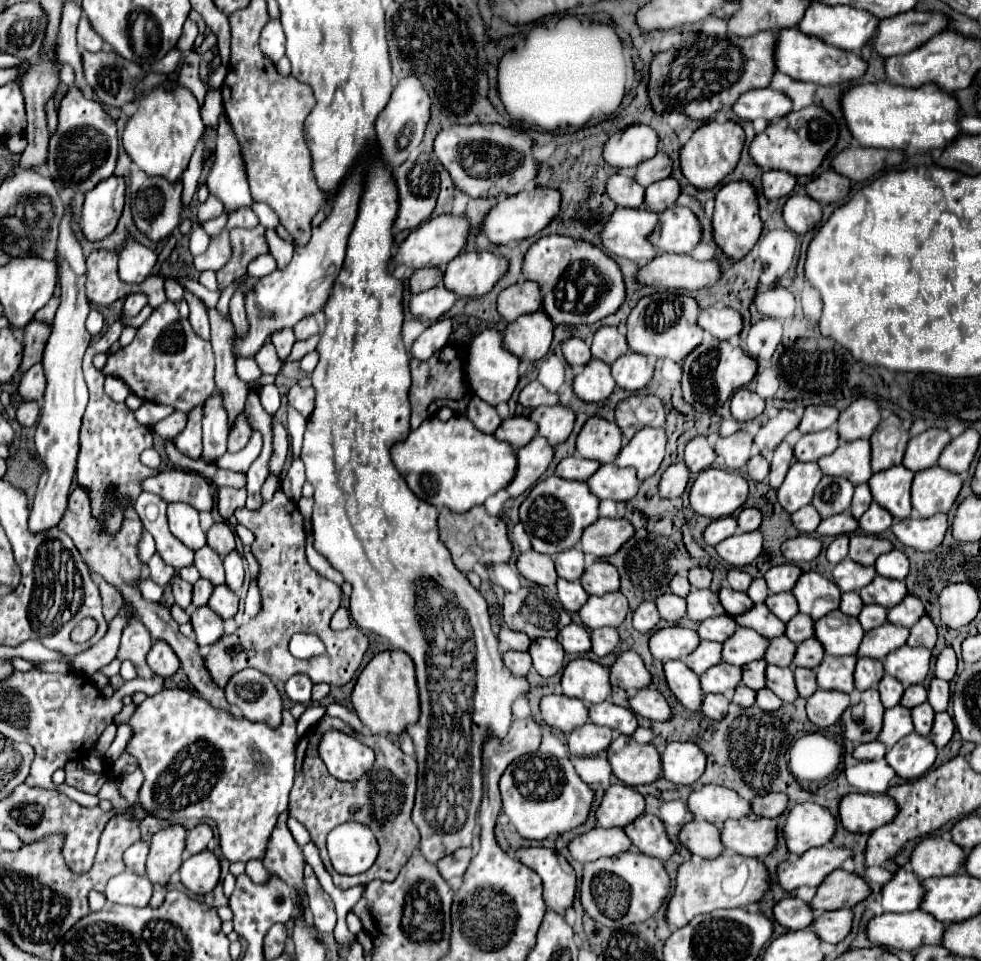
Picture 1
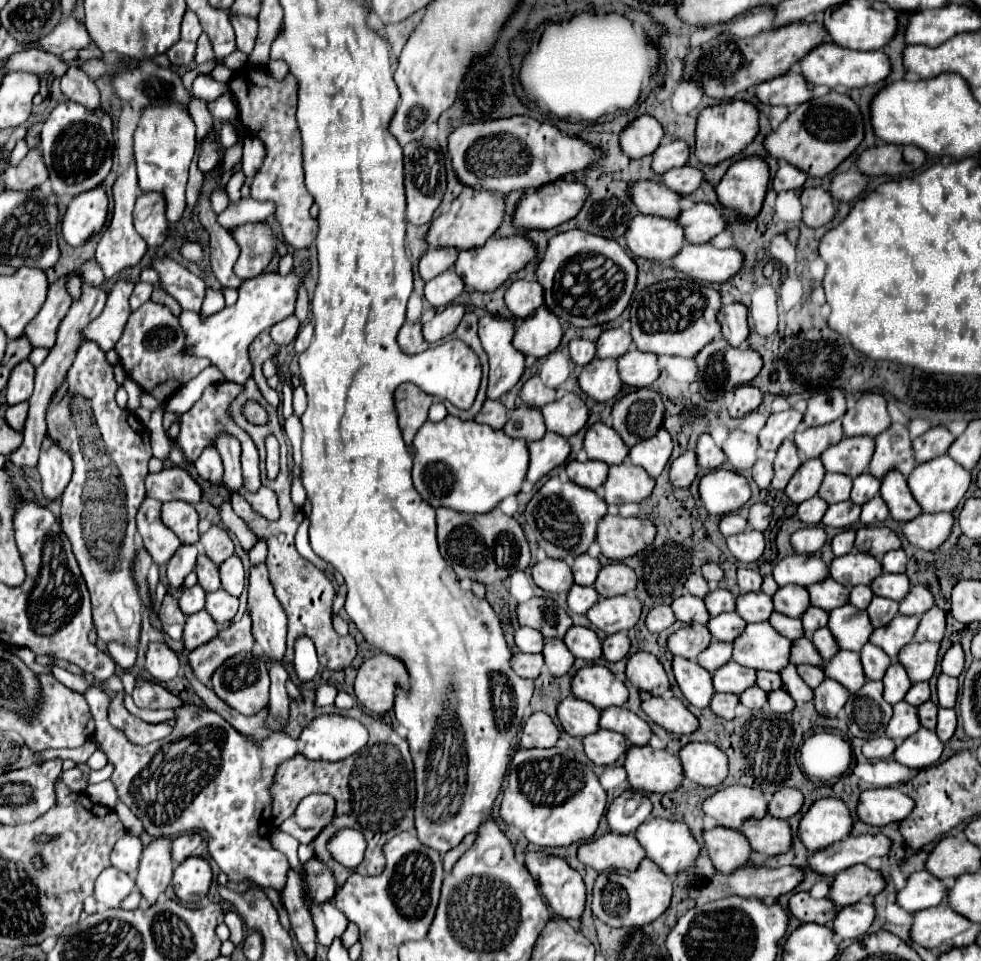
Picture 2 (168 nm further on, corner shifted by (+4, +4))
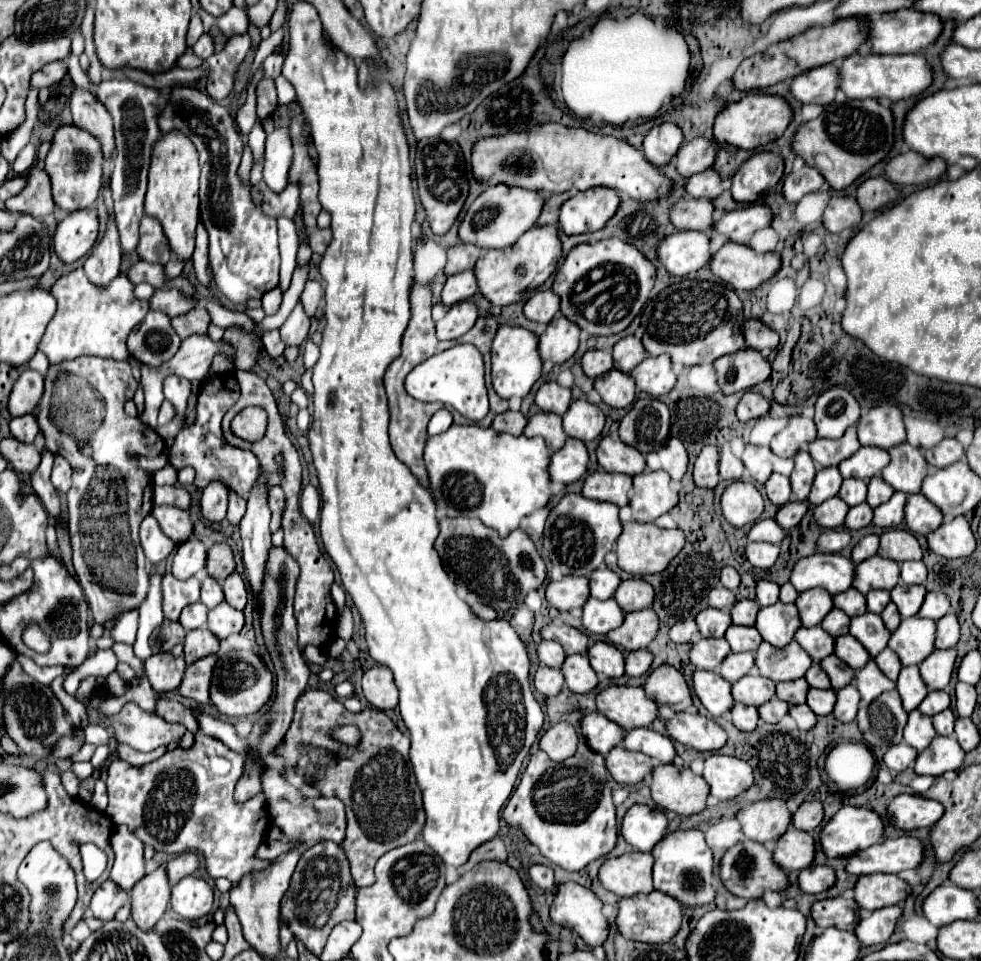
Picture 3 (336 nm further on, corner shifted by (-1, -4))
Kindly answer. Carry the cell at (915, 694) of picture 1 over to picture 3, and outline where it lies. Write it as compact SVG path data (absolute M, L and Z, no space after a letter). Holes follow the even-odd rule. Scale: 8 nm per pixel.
M930 691L926 695L926 699L918 705L918 711L922 711L928 717L932 717L932 715L948 709L948 705L950 705L950 697L948 697L946 691Z

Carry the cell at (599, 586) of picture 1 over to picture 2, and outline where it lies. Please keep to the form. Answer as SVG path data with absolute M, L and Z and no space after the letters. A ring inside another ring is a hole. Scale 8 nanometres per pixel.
M611 563L603 567L601 575L597 577L595 589L601 597L615 597L615 595L629 595L637 587L637 575L631 567L623 563Z

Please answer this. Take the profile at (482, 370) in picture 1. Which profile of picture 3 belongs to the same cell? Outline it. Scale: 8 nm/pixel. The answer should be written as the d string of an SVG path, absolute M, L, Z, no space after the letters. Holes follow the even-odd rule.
M516 325L498 327L492 341L492 387L500 397L504 399L526 397L532 385L538 381L542 371L542 361L536 345L538 345L538 337L524 327L516 327Z

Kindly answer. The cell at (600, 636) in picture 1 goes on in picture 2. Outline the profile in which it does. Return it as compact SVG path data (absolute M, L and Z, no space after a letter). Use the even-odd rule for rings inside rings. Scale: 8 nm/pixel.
M615 633L615 635L609 635L605 641L603 641L603 657L607 661L621 661L623 657L629 655L629 649L631 649L631 641L627 637L627 633Z

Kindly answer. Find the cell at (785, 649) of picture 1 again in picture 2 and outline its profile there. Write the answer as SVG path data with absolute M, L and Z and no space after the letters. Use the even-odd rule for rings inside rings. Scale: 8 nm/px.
M807 637L795 641L795 645L793 645L793 663L795 663L795 665L809 663L809 665L817 665L817 667L821 667L821 669L823 669L823 665L825 665L823 657L819 655L819 651L815 649L815 645L813 645Z

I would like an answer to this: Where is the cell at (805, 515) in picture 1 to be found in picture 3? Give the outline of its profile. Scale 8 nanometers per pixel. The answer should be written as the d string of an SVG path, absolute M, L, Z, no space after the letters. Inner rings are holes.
M832 497L832 499L826 499L822 505L814 507L812 511L814 511L814 521L820 527L836 529L844 523L844 517L848 513L848 505L840 497Z

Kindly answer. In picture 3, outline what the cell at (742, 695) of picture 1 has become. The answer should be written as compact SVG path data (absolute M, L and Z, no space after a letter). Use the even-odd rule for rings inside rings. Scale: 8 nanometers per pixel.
M772 699L770 703L764 703L762 707L758 707L758 713L760 713L762 721L778 723L778 719L788 713L788 703L784 703L780 699Z

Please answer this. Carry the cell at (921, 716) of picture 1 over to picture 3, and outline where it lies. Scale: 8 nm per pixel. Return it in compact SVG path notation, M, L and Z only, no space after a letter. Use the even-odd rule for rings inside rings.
M950 709L946 711L940 711L938 715L932 717L932 723L934 723L934 729L938 735L946 735L946 737L954 737L954 715Z

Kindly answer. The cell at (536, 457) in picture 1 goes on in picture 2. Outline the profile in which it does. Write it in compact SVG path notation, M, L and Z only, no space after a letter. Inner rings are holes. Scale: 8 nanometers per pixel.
M547 433L543 439L529 443L529 473L527 481L537 483L541 477L545 477L555 467L563 465L571 453L571 445L563 435Z

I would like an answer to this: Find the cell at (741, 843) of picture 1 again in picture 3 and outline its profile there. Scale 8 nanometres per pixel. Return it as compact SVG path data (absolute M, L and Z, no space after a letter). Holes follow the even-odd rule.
M790 827L774 843L772 859L774 859L774 863L778 863L778 867L784 867L784 869L800 871L800 869L808 867L814 859L814 839L812 839L812 835L806 833L806 831L798 831L798 829Z

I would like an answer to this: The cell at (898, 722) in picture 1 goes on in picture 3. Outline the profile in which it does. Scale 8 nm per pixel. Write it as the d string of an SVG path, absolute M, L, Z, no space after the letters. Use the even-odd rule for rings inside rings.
M920 711L908 713L908 723L904 727L904 743L908 743L910 747L914 747L920 753L930 745L934 735L936 735L936 731L932 727L930 717L922 715Z

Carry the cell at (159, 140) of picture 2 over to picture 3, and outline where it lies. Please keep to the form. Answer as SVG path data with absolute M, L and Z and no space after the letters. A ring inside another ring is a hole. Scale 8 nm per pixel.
M170 131L162 135L152 149L150 171L148 171L148 193L144 203L144 213L156 217L162 223L164 235L168 237L172 253L178 255L180 261L192 257L194 251L194 235L198 225L198 151L190 137L180 131Z

